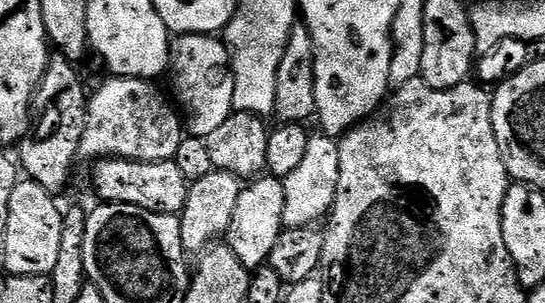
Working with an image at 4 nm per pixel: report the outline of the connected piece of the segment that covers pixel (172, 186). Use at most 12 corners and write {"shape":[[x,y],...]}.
{"shape":[[101,158],[100,203],[180,215],[189,184],[170,162]]}

